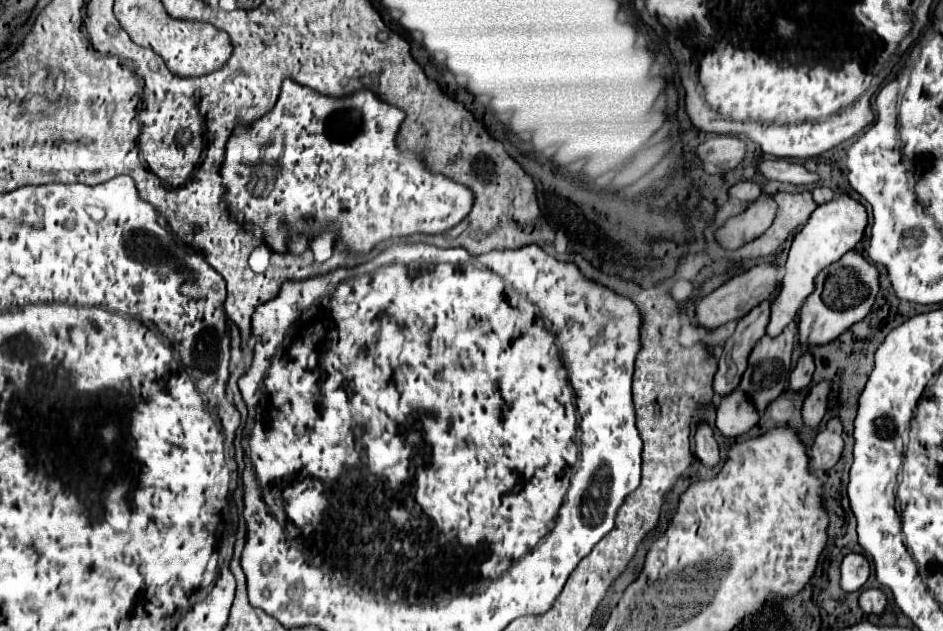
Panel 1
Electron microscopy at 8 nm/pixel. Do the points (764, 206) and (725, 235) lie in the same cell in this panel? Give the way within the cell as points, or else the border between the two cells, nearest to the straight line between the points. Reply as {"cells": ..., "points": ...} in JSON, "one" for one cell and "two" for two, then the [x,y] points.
{"cells":"one","points":[[748,223]]}

